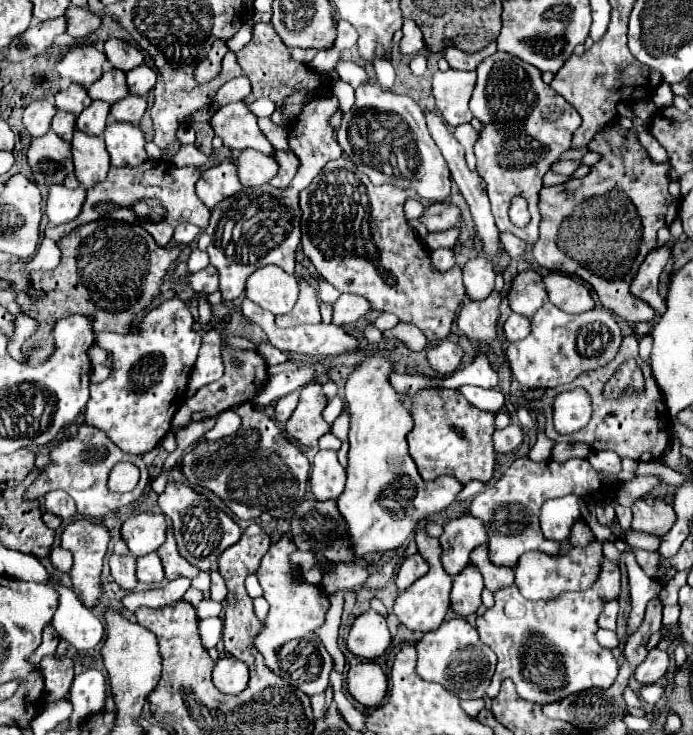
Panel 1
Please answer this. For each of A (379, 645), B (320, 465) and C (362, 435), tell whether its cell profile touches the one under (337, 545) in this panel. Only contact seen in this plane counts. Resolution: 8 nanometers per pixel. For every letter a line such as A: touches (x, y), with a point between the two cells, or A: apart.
A: apart
B: touches (322, 500)
C: touches (347, 528)

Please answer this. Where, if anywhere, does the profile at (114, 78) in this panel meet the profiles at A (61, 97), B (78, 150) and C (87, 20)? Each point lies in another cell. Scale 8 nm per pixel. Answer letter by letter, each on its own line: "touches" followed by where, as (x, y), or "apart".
A: touches (88, 94)
B: apart
C: apart

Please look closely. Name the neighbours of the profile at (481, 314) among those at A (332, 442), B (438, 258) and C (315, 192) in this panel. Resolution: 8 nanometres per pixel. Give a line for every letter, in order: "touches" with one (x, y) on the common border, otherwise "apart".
A: apart
B: apart
C: touches (458, 311)

